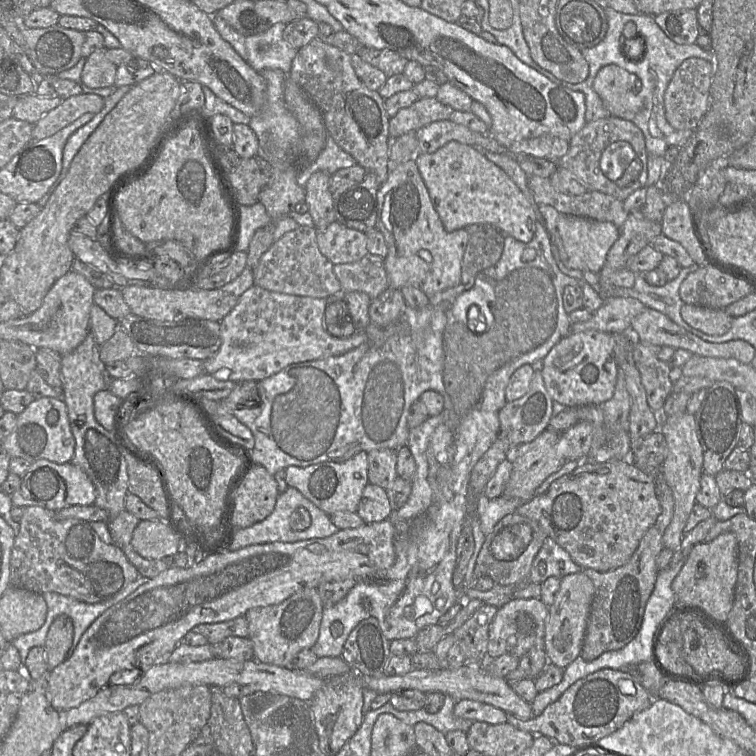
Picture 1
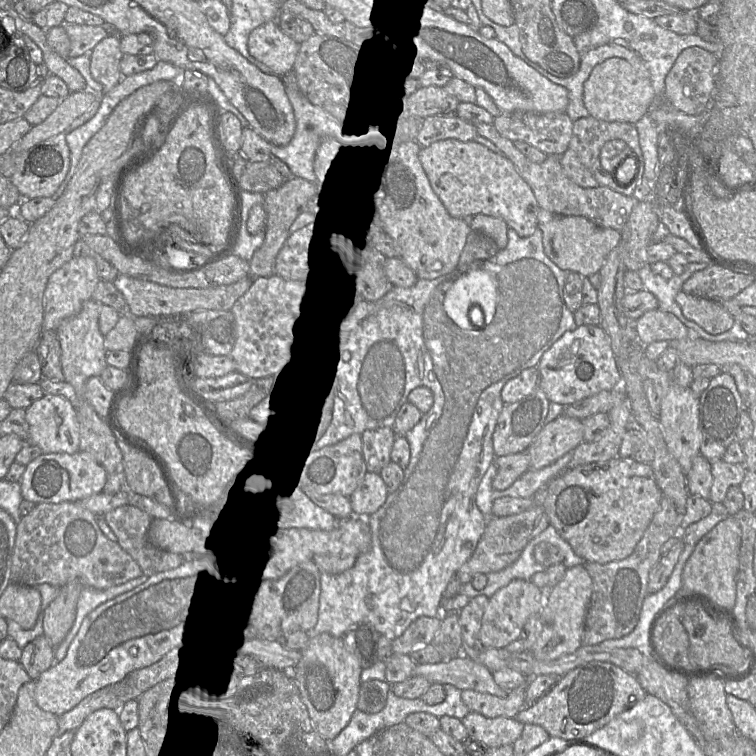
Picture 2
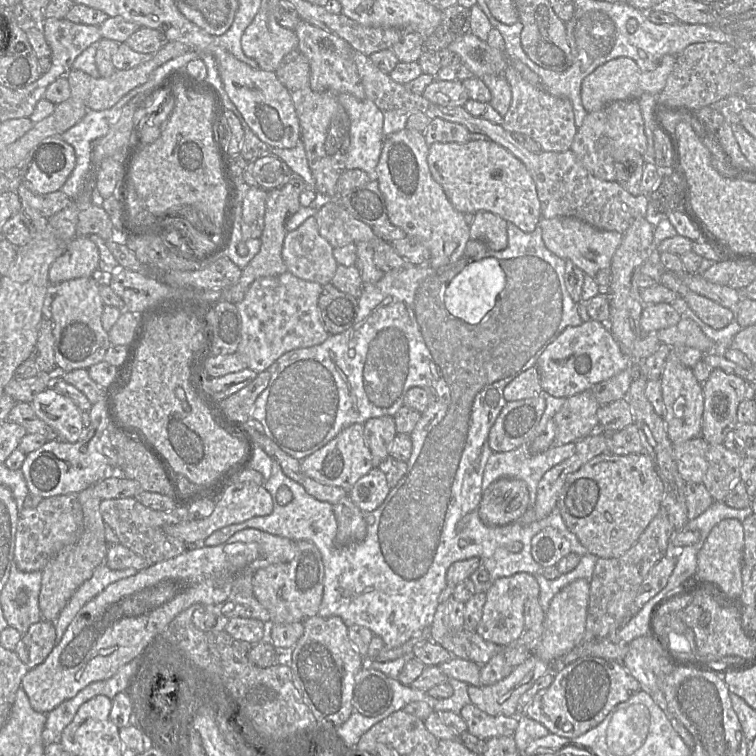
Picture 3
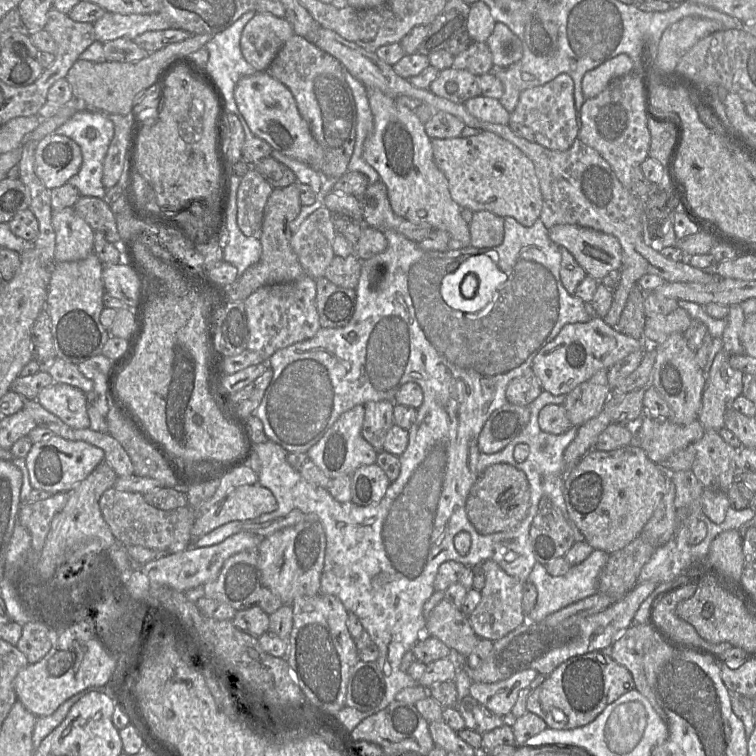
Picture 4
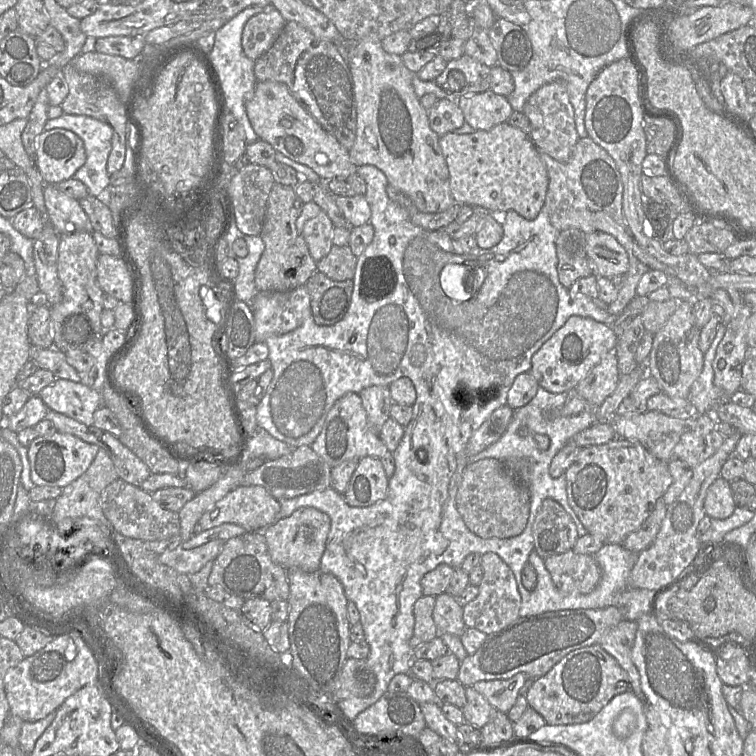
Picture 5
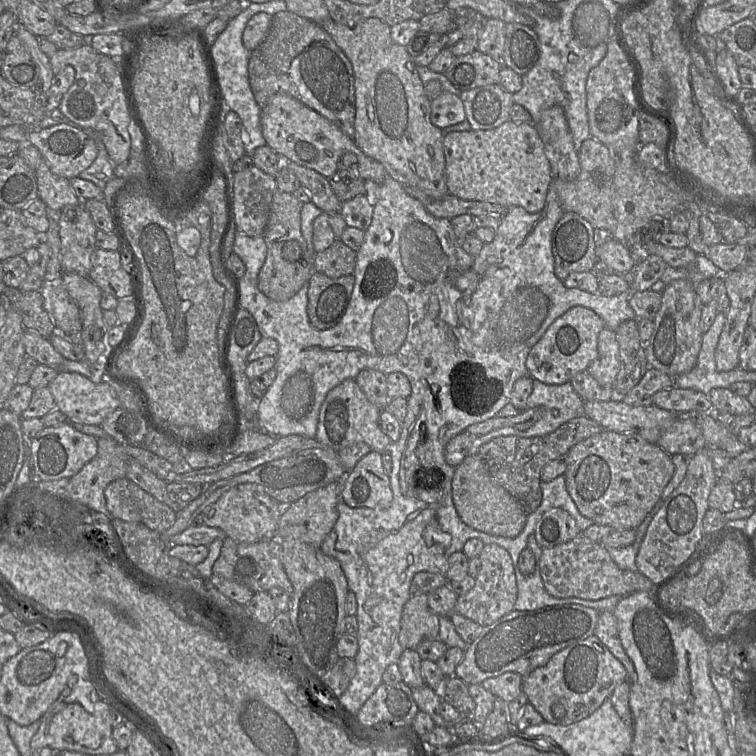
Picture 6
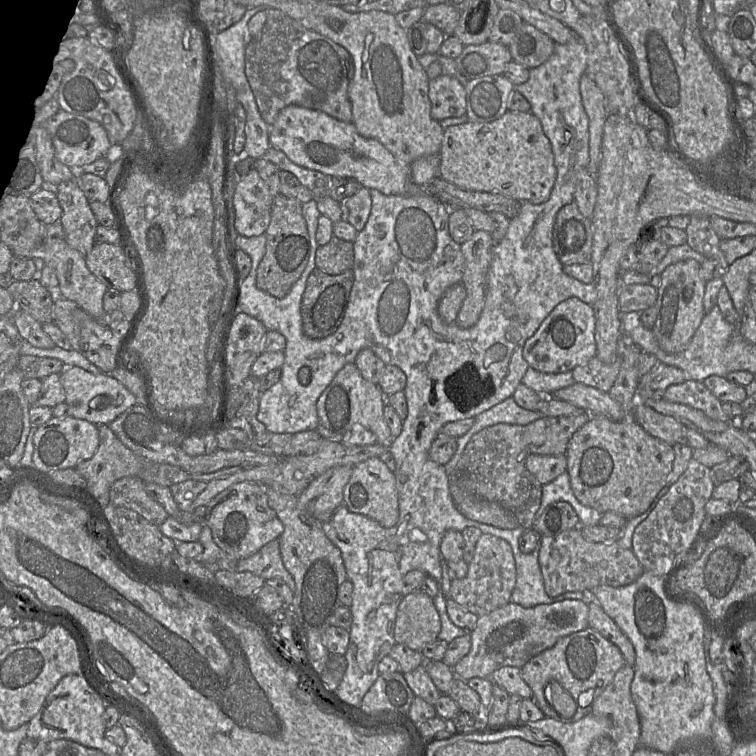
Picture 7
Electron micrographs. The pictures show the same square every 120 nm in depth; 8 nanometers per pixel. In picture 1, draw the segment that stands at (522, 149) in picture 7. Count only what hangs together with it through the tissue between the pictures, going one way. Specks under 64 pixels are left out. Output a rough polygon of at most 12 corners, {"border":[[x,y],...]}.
{"border":[[478,148],[415,161],[447,232],[490,225],[528,243],[534,207]]}

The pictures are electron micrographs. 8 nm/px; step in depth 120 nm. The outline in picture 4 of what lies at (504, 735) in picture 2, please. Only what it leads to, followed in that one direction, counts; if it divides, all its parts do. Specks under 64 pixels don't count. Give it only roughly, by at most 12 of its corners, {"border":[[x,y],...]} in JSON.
{"border":[[471,695],[457,703],[466,728],[480,734],[507,718],[491,712]]}

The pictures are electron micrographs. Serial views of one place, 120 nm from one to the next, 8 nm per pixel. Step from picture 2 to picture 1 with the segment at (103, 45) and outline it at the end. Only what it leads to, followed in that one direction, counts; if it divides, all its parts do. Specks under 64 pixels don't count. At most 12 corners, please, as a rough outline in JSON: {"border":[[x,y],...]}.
{"border":[[106,48],[90,54],[81,74],[89,88],[114,87],[117,66]]}

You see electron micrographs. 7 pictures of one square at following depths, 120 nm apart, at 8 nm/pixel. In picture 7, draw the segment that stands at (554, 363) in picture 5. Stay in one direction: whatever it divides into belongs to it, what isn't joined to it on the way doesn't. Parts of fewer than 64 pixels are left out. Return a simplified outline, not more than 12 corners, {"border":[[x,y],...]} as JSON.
{"border":[[559,303],[523,349],[535,370],[572,371],[596,356],[592,306]]}

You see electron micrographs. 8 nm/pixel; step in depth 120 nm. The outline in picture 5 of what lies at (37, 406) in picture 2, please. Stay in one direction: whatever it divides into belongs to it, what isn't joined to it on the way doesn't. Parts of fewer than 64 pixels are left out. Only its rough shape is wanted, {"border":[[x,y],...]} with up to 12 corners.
{"border":[[56,379],[38,394],[46,406],[86,426],[102,394]]}

